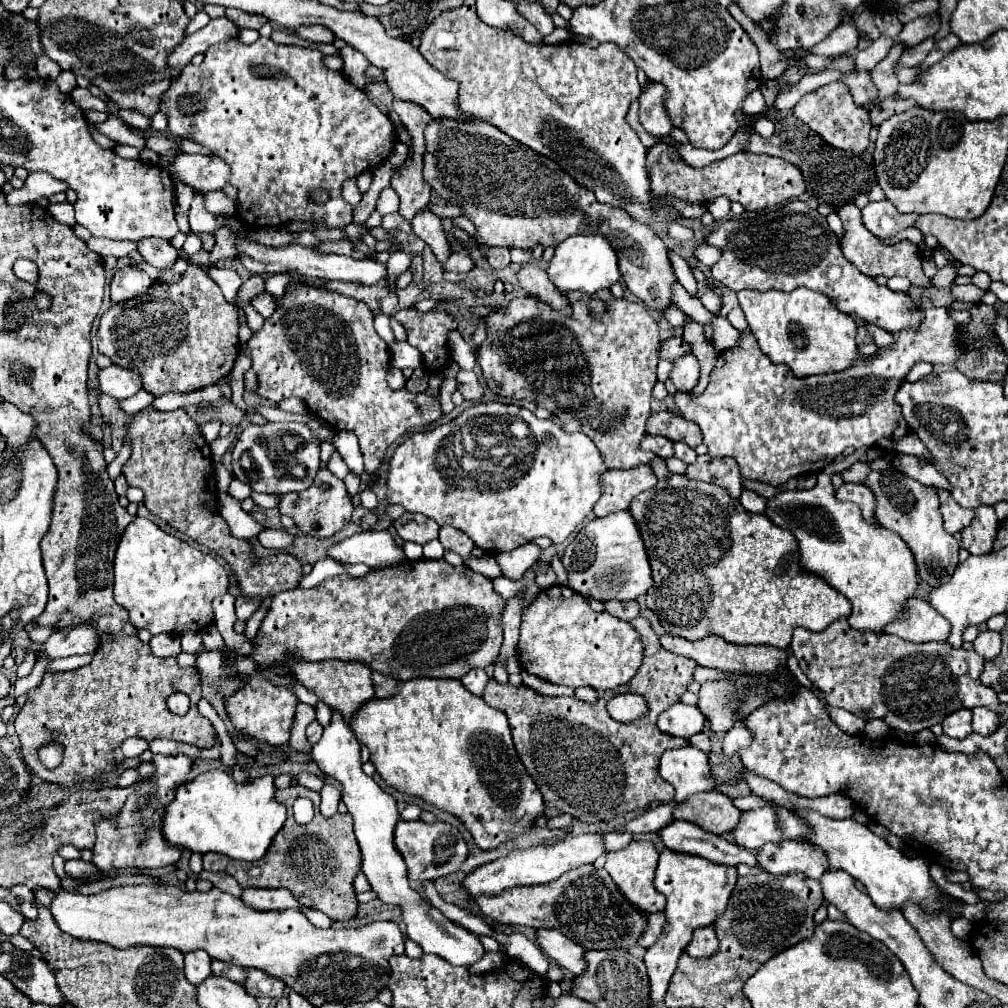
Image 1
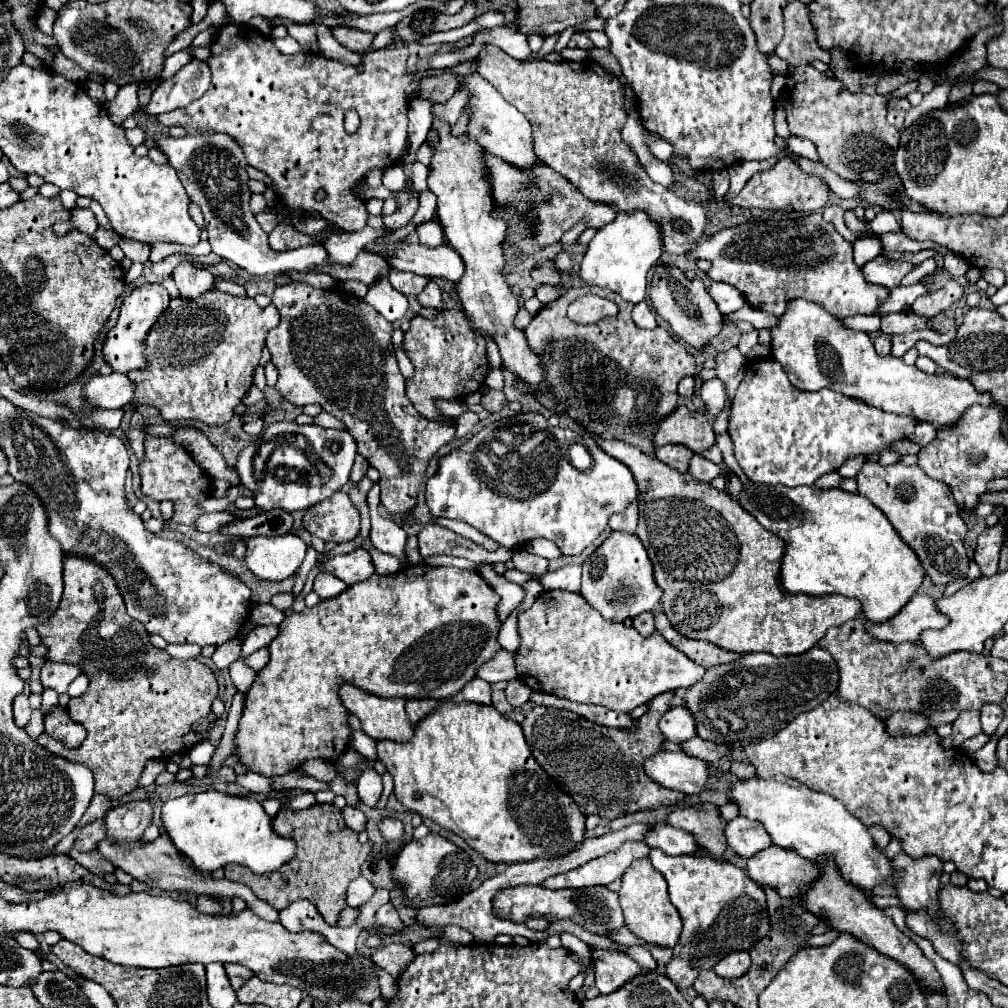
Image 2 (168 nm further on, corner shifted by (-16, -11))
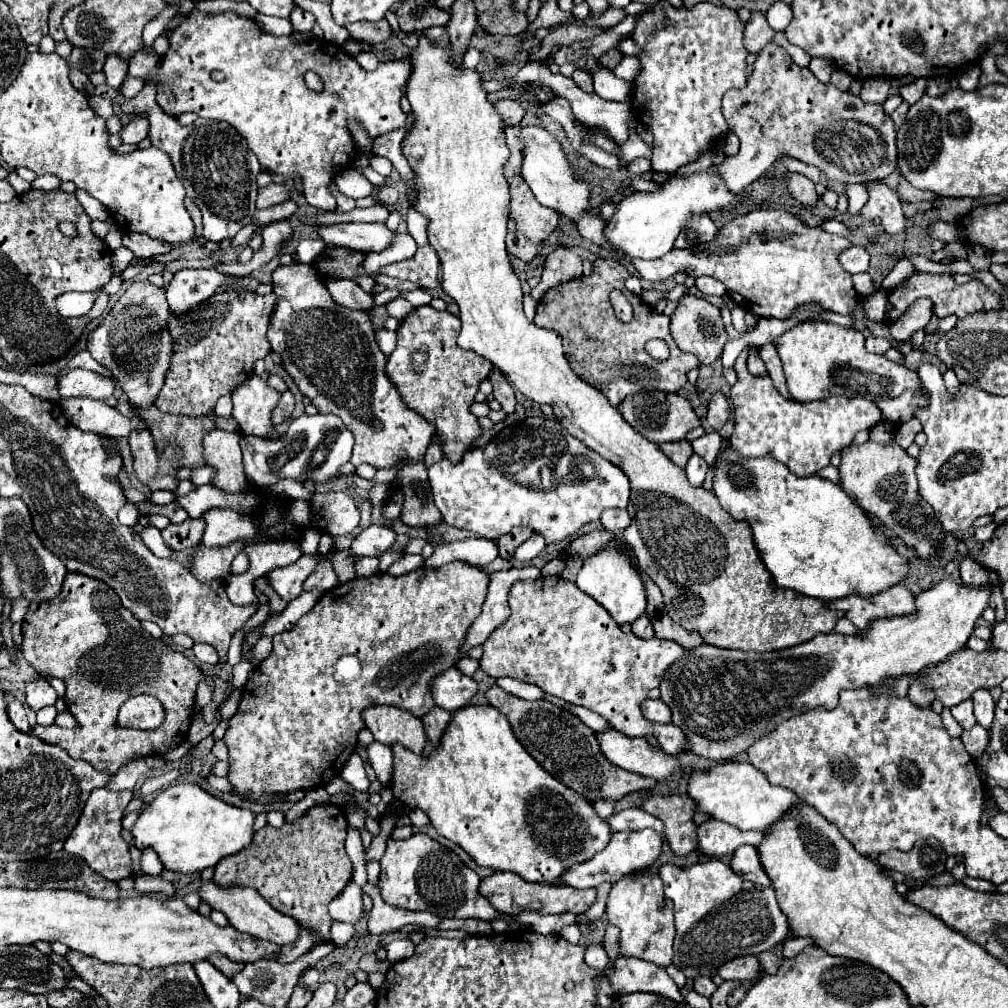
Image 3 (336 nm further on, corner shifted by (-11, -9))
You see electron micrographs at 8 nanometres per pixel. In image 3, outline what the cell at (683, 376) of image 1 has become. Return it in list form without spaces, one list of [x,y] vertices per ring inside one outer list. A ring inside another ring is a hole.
[[[715,391],[711,395],[709,405],[707,405],[707,423],[713,429],[721,429],[729,419],[731,419],[729,403],[727,403],[727,399],[725,399],[725,395],[721,391]]]

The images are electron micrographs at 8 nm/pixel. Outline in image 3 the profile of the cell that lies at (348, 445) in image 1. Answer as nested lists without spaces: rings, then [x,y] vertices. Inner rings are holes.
[[[371,525],[365,531],[361,531],[353,545],[351,553],[357,557],[381,557],[393,543],[397,533],[387,525]]]

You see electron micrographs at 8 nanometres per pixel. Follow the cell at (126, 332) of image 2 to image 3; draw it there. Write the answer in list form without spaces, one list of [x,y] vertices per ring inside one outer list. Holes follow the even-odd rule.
[[[133,281],[87,339],[87,351],[97,363],[113,373],[115,381],[137,407],[153,405],[169,369],[171,335],[167,333],[167,317],[169,305],[165,289],[155,287],[149,281]]]

